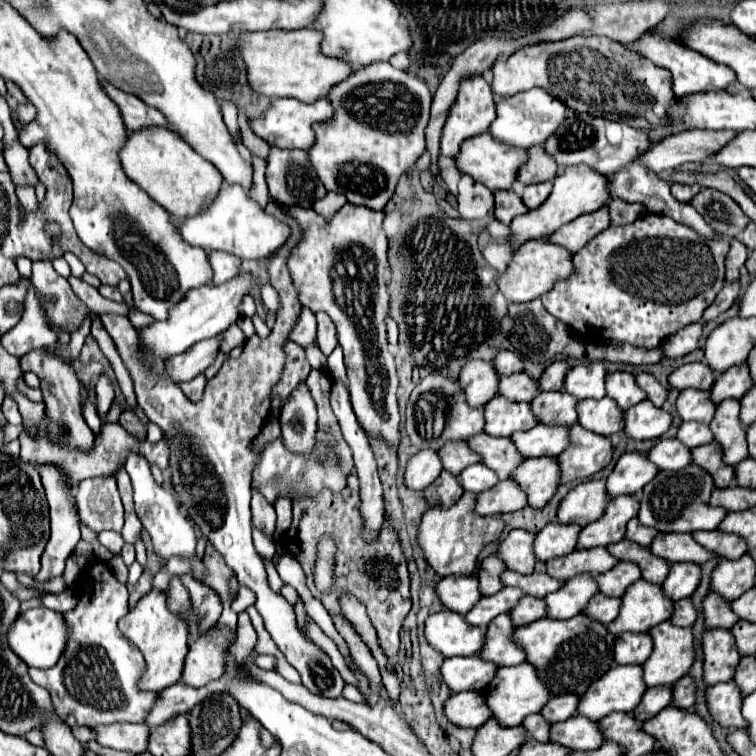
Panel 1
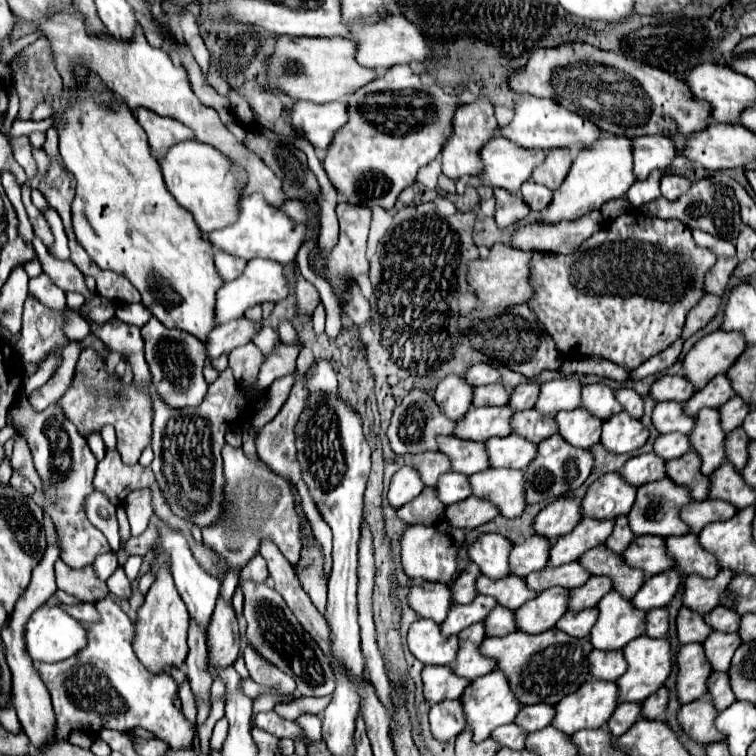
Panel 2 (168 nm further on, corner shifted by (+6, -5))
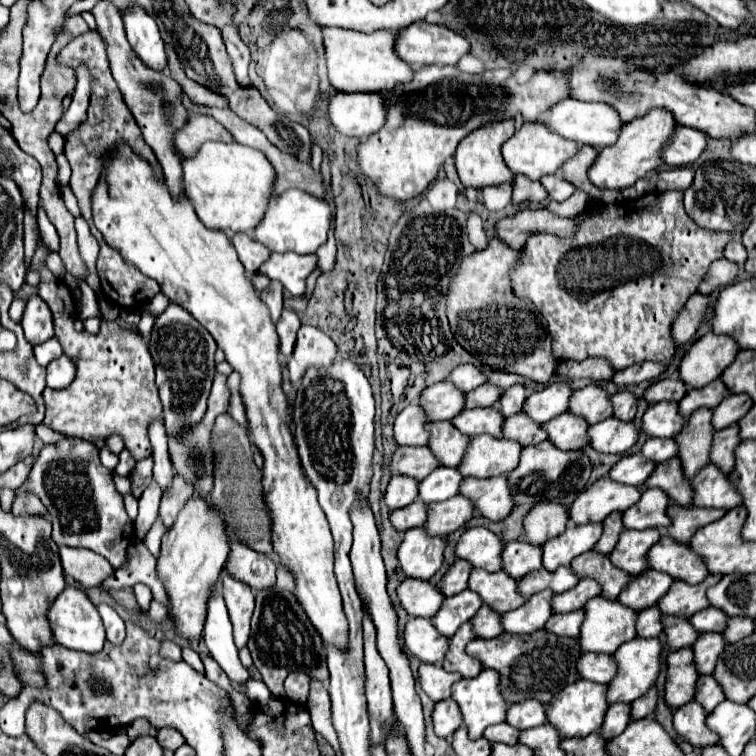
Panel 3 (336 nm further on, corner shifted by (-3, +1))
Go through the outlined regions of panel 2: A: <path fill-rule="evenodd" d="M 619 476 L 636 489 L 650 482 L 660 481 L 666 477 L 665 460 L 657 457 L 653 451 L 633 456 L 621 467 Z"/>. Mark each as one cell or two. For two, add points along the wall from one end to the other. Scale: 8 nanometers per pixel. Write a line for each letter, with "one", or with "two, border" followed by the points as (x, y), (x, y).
A: one

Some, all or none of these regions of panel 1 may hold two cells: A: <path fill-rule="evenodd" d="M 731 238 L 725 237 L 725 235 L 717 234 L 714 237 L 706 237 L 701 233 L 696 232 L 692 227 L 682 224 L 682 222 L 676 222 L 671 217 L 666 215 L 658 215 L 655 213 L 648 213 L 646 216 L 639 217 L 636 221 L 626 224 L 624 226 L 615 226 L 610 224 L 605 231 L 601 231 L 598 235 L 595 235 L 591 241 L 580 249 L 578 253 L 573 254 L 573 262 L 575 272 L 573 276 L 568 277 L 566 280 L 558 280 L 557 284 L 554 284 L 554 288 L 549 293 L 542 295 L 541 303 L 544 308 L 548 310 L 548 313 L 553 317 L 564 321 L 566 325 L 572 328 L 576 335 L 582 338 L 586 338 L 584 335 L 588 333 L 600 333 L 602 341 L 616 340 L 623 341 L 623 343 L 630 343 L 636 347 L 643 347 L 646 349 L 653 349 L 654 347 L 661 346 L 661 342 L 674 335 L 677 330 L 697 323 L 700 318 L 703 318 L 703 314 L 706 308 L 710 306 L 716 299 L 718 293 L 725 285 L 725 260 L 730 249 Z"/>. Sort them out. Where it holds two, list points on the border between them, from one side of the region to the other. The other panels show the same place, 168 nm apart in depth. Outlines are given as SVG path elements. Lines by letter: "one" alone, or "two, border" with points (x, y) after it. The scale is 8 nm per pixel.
A: one

